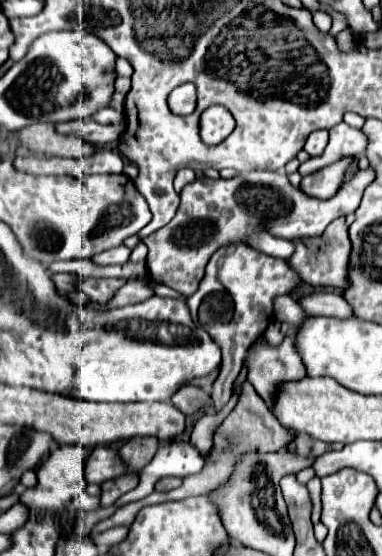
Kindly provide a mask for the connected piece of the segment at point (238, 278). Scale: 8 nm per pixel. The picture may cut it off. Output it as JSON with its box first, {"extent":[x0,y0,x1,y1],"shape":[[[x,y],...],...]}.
{"extent":[187,244,301,412],"shape":[[[245,244],[225,246],[209,260],[197,292],[187,298],[187,306],[193,322],[203,326],[211,338],[219,342],[223,352],[221,378],[217,378],[213,386],[215,412],[219,412],[232,396],[235,378],[239,376],[249,346],[261,338],[271,324],[275,298],[289,294],[299,284],[301,276],[285,260],[271,258]]]}

